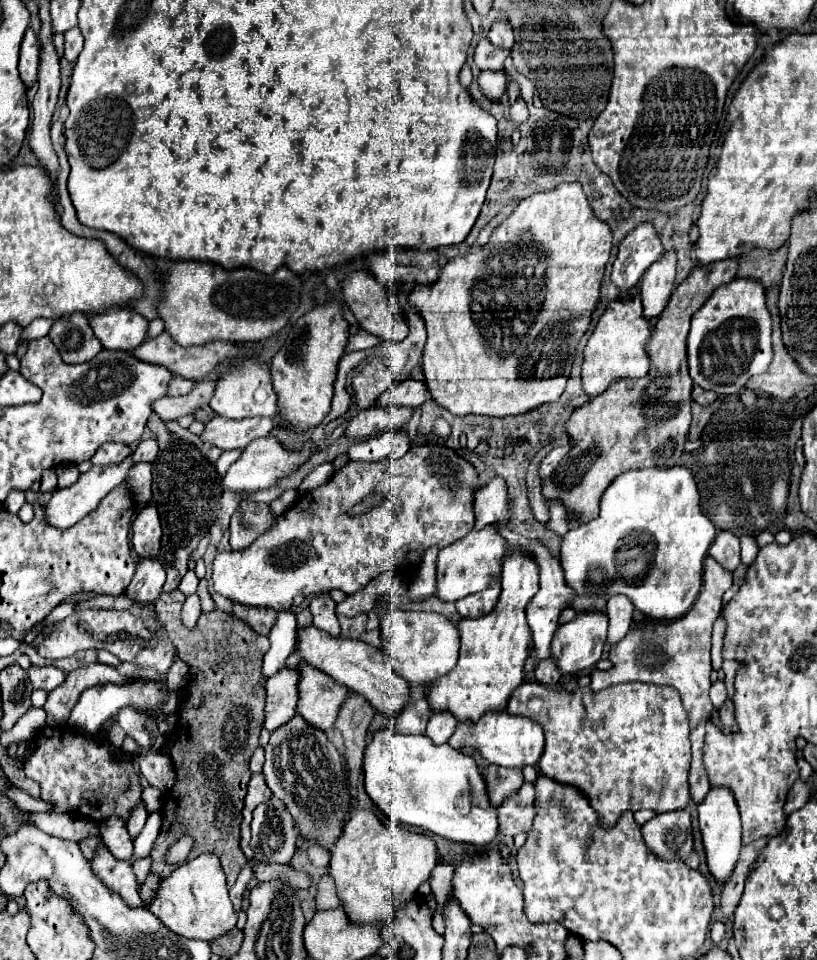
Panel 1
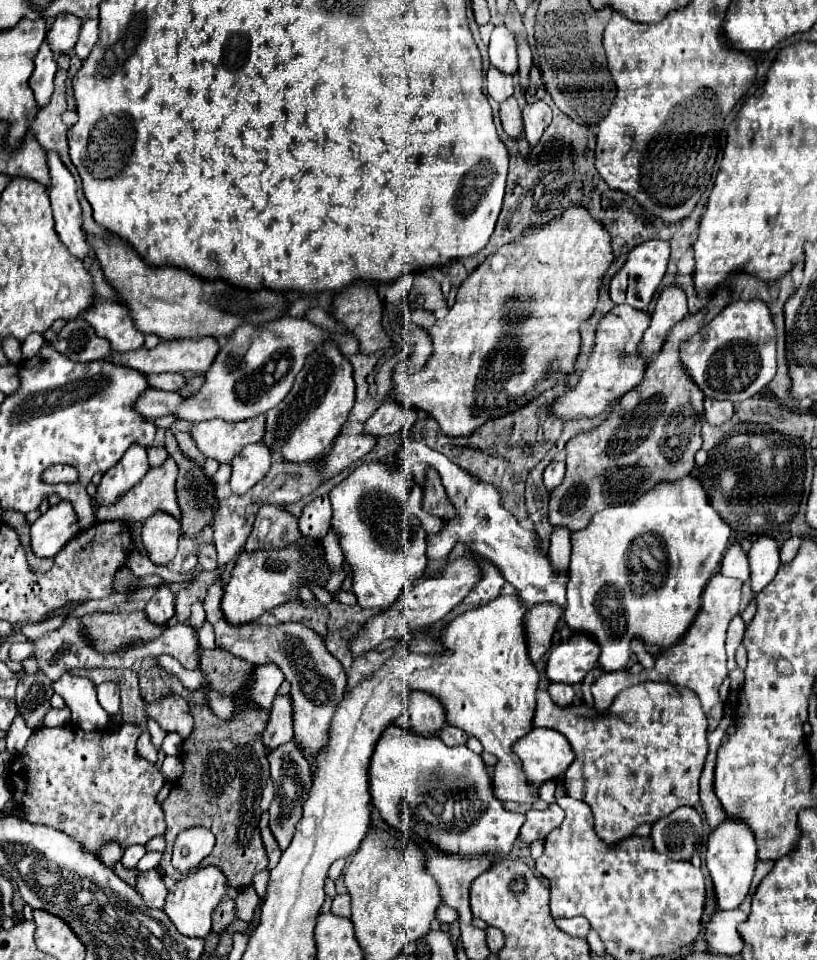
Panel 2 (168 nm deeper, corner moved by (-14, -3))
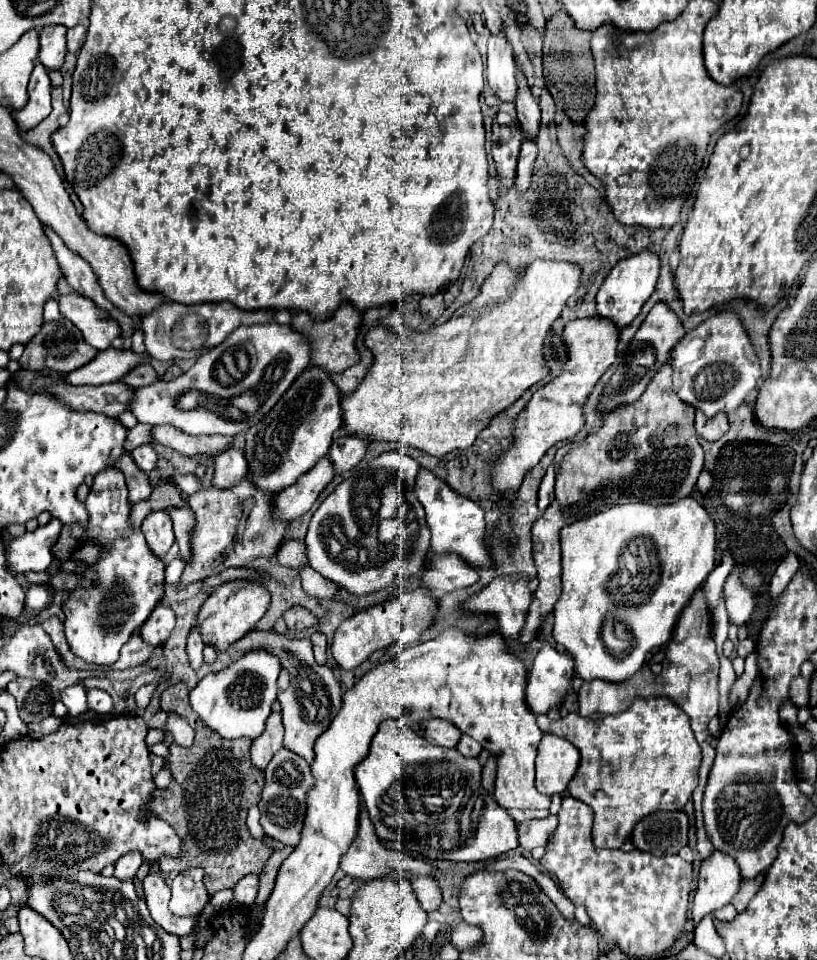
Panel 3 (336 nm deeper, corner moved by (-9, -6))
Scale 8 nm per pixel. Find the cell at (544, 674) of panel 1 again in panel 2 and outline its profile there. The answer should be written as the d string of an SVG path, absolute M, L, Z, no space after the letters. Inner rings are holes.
M552 683L548 687L548 693L550 693L550 697L552 697L552 701L556 705L570 705L572 703L572 697L574 697L572 687L566 685L566 683L564 685L562 683Z

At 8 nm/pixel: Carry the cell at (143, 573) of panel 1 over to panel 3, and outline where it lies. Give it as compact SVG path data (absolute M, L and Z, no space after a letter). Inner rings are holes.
M159 604L147 622L141 626L141 638L149 646L163 646L175 628L175 612L169 606Z

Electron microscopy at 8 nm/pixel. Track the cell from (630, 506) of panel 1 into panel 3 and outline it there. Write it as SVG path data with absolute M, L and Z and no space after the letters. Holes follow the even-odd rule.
M693 498L661 506L613 506L561 528L561 564L563 586L553 610L555 642L561 644L575 660L575 676L587 682L597 678L605 682L625 682L645 664L649 650L671 640L681 610L715 568L715 524L707 510ZM609 614L633 636L611 636L611 628L605 628L609 624Z

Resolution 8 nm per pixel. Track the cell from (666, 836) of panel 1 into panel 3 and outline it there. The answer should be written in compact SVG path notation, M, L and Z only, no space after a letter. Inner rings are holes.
M657 810L637 822L631 840L635 848L643 852L655 856L669 856L677 854L683 846L687 846L687 834L689 834L689 820L685 812Z

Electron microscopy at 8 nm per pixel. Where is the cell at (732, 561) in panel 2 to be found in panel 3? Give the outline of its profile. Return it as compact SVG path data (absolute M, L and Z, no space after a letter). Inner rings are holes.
M721 600L721 604L715 608L711 620L713 620L713 622L711 622L711 626L713 626L713 638L715 638L717 646L721 648L723 642L727 640L727 628L729 628L729 624L727 624L727 610L725 610L725 602L723 602L723 600Z

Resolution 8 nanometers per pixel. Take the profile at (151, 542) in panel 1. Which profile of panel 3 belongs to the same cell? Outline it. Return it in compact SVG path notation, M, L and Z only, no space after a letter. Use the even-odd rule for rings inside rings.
M165 510L151 512L141 524L141 532L143 532L149 548L153 550L153 554L159 558L163 558L167 554L167 550L171 548L171 544L175 542L173 522L171 522L169 514L165 514Z

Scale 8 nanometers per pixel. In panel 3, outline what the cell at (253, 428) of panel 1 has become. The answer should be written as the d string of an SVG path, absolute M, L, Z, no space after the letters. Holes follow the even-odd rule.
M153 426L151 440L183 456L195 456L195 454L215 456L217 452L225 450L227 444L231 442L229 436L189 436L183 430L173 426Z

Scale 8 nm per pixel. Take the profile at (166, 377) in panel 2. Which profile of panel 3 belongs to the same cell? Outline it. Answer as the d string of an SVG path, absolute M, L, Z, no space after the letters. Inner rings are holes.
M143 362L143 364L137 364L129 374L125 374L125 378L121 382L127 384L127 386L131 386L131 388L139 388L139 386L153 384L155 380L157 380L155 370L151 368L149 362Z

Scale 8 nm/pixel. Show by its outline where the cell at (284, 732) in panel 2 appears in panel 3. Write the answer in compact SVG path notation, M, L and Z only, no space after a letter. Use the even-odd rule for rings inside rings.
M273 712L267 718L265 732L251 744L251 762L257 770L265 770L269 760L283 748L283 724L281 714Z

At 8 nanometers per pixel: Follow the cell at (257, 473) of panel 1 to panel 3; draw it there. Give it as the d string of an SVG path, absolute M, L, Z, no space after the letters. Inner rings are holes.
M233 446L219 456L215 456L215 472L213 472L213 488L231 488L235 482L245 478L247 474L247 460L243 448Z

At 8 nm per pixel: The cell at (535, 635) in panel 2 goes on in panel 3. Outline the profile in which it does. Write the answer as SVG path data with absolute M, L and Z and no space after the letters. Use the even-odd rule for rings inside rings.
M665 364L649 382L643 396L631 406L607 414L603 426L585 440L569 442L555 456L555 500L533 524L533 560L539 586L531 602L521 642L531 642L543 618L553 612L561 594L559 530L583 516L607 510L615 504L645 502L671 504L691 496L703 470L705 456L693 426L695 408L681 402L671 390L671 366Z

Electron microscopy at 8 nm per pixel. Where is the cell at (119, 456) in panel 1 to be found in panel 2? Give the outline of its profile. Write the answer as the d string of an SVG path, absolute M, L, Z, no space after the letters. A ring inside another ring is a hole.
M142 445L128 447L122 459L104 473L96 491L98 503L100 505L114 503L122 493L134 487L134 483L138 483L148 469L150 465L146 459L146 449Z

